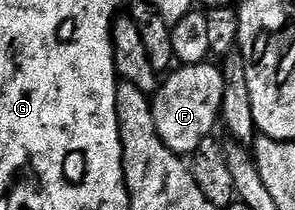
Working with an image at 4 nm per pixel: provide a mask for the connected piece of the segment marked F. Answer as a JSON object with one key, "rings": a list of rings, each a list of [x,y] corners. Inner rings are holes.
{"rings":[[[207,60],[191,66],[179,65],[173,72],[165,75],[152,98],[154,123],[160,140],[164,140],[164,144],[174,154],[193,154],[205,138],[215,133],[214,125],[219,125],[223,100],[224,76],[213,61]]]}

